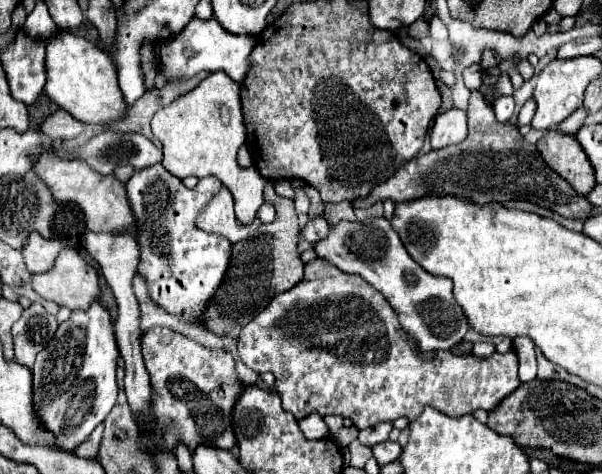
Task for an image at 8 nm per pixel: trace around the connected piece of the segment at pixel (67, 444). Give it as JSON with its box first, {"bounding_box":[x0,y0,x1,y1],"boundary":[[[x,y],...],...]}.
{"bounding_box":[32,301,118,451],"boundary":[[[94,301],[86,311],[72,311],[70,319],[60,323],[52,341],[38,353],[32,367],[34,407],[42,423],[58,435],[62,451],[74,451],[114,407],[118,355],[114,325],[102,301]]]}

